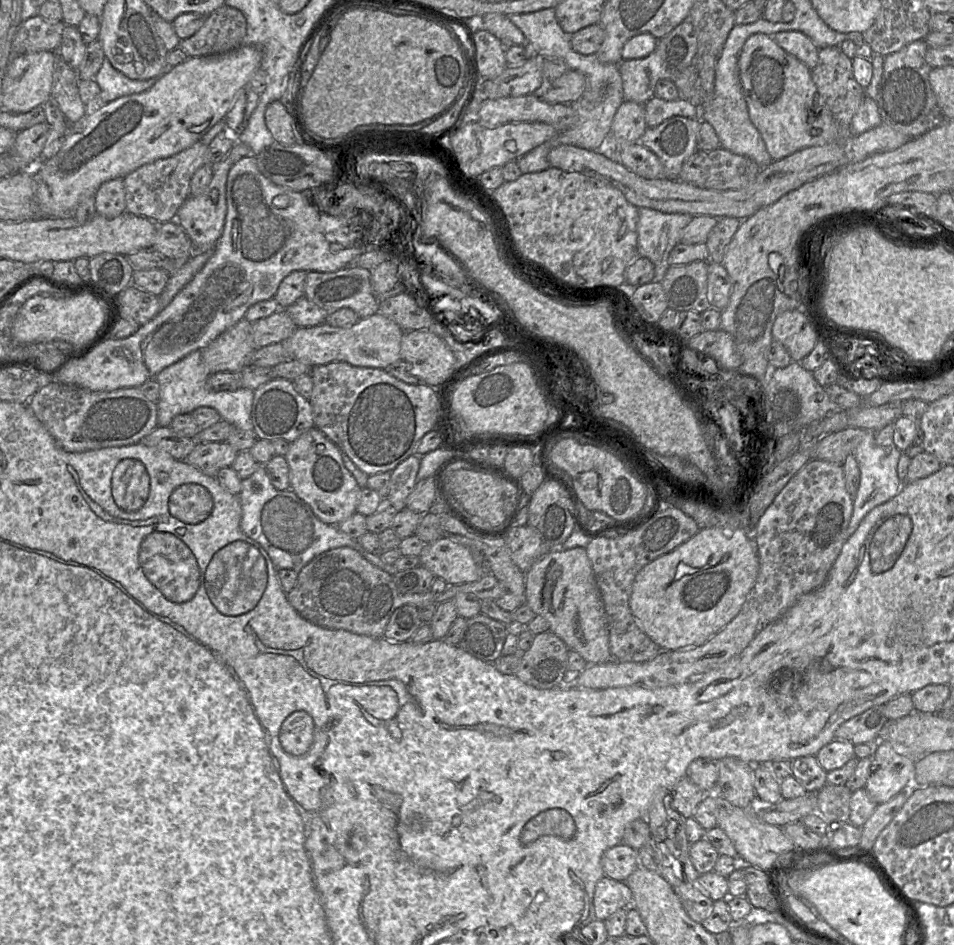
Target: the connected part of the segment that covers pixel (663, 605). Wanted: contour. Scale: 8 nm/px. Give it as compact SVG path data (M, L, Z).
M699 529L689 540L637 573L629 606L642 630L662 650L700 646L737 616L758 572L757 544L742 529Z

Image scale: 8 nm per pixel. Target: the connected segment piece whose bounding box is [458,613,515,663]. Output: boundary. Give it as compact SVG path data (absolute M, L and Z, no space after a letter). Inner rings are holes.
M479 613L466 620L465 630L458 646L478 659L493 663L502 655L503 645L510 628L515 627L508 627L498 620Z

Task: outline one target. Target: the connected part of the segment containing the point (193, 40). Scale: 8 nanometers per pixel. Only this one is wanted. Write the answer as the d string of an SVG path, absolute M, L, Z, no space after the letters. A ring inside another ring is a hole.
M224 4L207 16L194 35L181 40L180 48L189 57L222 54L241 46L246 32L244 14Z

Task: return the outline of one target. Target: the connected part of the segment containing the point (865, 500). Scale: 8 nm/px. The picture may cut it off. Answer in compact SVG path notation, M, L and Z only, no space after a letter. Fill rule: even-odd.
M890 423L881 430L867 431L853 453L860 469L860 484L853 499L853 513L847 529L847 537L854 534L861 521L873 508L899 494L904 484L897 474L897 464L902 452L893 442L894 424Z

